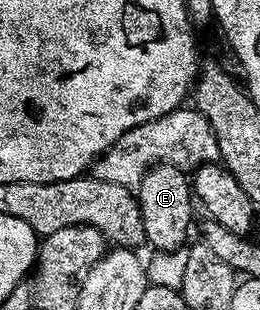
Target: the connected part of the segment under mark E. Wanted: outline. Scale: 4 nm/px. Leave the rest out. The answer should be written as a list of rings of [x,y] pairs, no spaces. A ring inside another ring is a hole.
[[[157,164],[147,170],[137,185],[136,196],[142,212],[145,244],[151,245],[151,250],[164,253],[172,253],[175,249],[183,248],[187,244],[190,220],[194,217],[194,209],[196,210],[195,202],[192,200],[191,178],[174,165]]]

